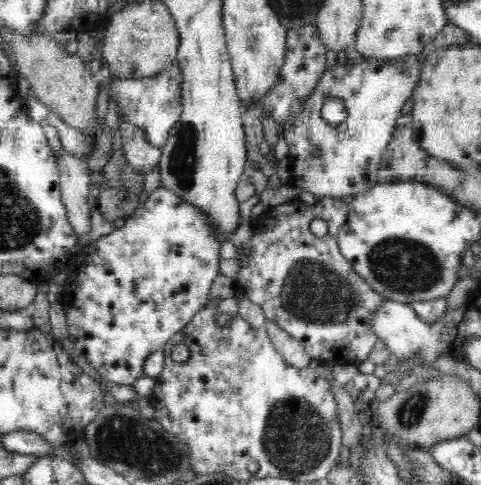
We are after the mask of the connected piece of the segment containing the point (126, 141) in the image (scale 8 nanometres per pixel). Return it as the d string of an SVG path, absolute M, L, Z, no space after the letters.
M118 113L121 142L126 162L135 172L147 176L153 170L157 170L157 164L159 165L162 156L161 149L147 142L145 132L133 124L128 124L122 118L122 114Z

